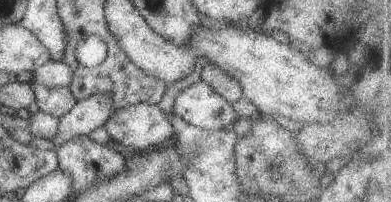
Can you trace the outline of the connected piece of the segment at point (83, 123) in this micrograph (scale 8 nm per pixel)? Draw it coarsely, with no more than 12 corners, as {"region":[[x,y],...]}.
{"region":[[102,93],[79,100],[58,118],[55,148],[88,136],[109,121]]}

